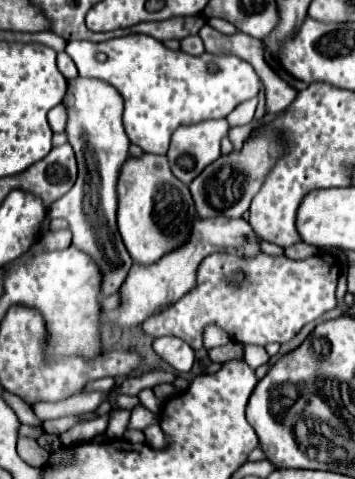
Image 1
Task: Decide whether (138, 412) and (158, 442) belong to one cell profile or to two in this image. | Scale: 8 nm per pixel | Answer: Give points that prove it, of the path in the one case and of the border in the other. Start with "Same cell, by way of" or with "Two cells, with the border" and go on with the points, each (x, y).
Two cells, with the border (143, 431), (145, 428), (150, 427), (151, 424), (157, 422)

